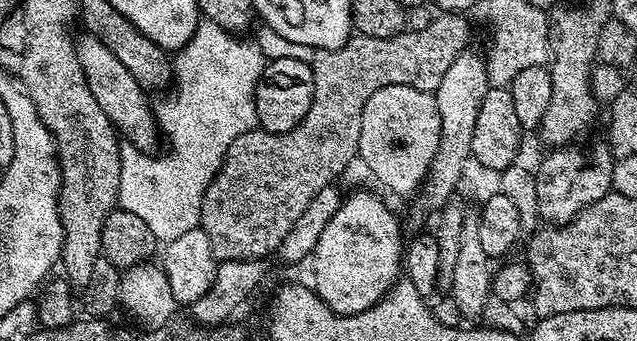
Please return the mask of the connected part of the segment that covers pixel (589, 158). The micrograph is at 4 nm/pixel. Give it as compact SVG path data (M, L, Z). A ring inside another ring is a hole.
M607 143L592 144L589 148L576 147L580 146L560 146L549 151L541 164L535 168L537 214L541 221L549 225L570 222L586 206L612 191L614 157Z

